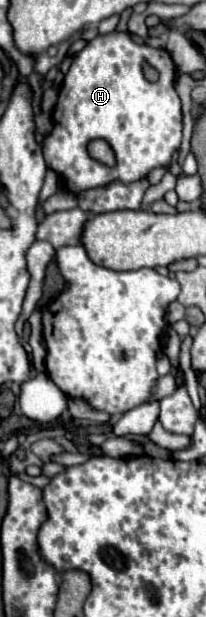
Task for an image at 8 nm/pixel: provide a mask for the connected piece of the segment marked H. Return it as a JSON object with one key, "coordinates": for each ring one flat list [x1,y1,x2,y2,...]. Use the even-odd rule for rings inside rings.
{"coordinates":[[124,31,98,35,96,39,88,41,86,47,78,51,72,59,72,65,66,73,66,79,54,109,54,129,44,139,44,157,48,167,62,175,62,179,66,181,66,187,72,193,80,193,82,189,104,187,112,181,132,183,132,181,144,179,156,167,170,165,174,151,180,147,180,137,182,137,180,97,174,91,174,77,176,77,176,67,166,49,138,45],[144,65,150,65,158,71,158,81,150,83,144,77],[92,139,106,139,112,145,118,159,116,167,106,167,90,159,86,145]]}

